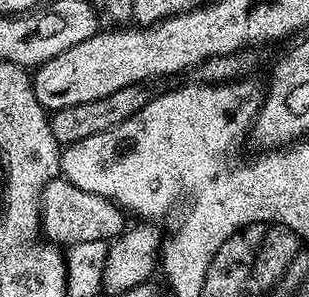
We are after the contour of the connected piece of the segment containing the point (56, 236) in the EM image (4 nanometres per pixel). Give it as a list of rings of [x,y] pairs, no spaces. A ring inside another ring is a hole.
[[[63,177],[53,179],[41,191],[41,230],[44,238],[53,245],[65,243],[64,246],[70,248],[83,241],[112,241],[126,230],[124,217],[116,203],[95,193],[87,193]]]

